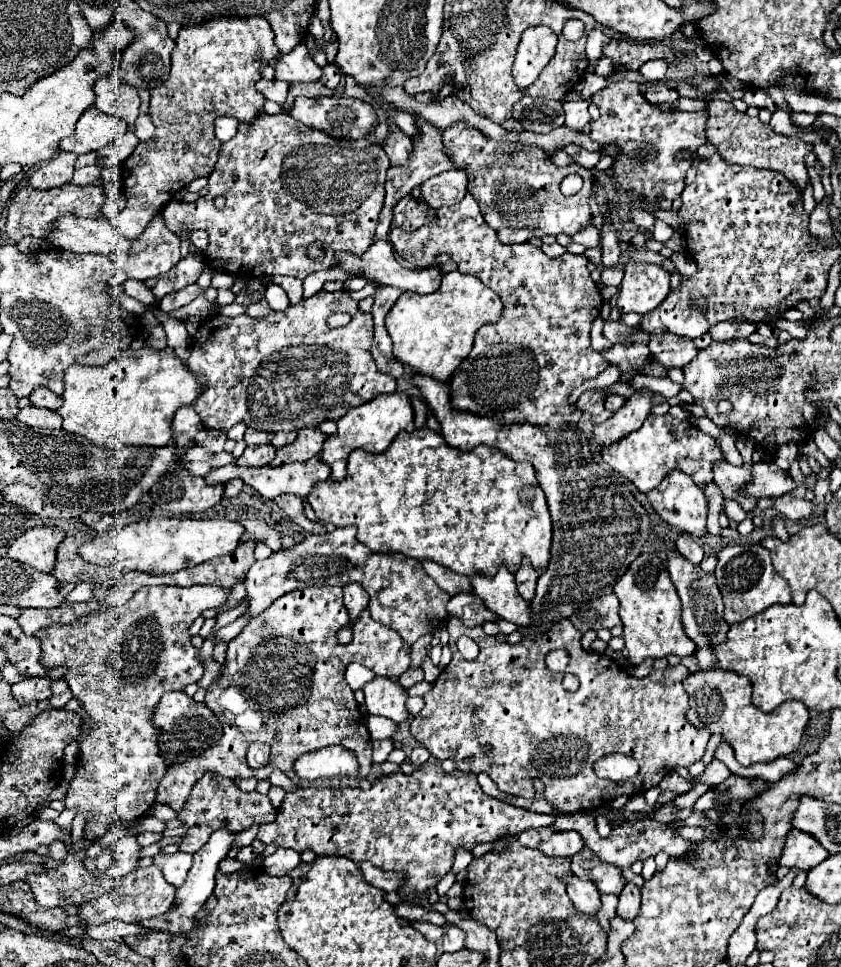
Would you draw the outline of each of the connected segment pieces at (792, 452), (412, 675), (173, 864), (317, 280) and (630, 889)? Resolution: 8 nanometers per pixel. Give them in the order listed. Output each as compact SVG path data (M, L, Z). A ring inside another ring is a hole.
M788 441L786 445L782 445L778 449L778 455L776 455L776 463L782 467L782 469L788 469L790 467L790 461L794 461L798 455L798 445L794 441Z
M410 667L406 672L400 675L400 683L408 689L408 687L412 687L414 683L419 683L424 680L424 673L422 668L419 667Z
M176 851L176 853L172 853L172 855L158 853L158 855L154 857L154 863L162 869L166 881L172 883L177 889L178 884L183 884L187 878L188 872L192 867L193 855L182 853L182 851Z
M328 269L328 271L316 271L316 273L312 273L310 277L306 277L304 279L304 297L312 297L318 289L322 289L322 283L324 281L348 281L348 279L352 279L352 277L364 277L360 271L358 273L344 273L344 271L332 271L332 269Z
M627 881L624 889L618 897L616 915L622 917L622 919L626 919L626 921L632 921L632 919L634 919L639 913L640 904L640 888Z

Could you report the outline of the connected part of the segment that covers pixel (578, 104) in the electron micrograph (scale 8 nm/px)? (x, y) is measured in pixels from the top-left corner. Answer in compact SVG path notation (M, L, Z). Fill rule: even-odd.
M564 101L564 117L566 117L566 127L570 129L582 129L586 123L590 123L590 113L588 113L588 101Z

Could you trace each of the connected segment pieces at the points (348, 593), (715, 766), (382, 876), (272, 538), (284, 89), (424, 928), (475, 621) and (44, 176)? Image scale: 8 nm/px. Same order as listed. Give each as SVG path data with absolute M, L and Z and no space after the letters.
M348 583L344 585L344 605L348 607L350 617L358 617L358 613L362 613L364 607L368 607L368 593L362 589L362 585L358 583Z
M712 759L712 763L706 767L706 771L704 771L700 777L696 777L694 781L708 783L708 785L716 787L716 785L720 785L722 781L726 781L730 775L732 775L732 773L730 773L730 769L728 769L724 763L720 763L720 761Z
M360 863L360 869L366 875L366 879L370 881L370 885L374 885L374 887L378 887L382 891L396 891L404 883L402 873L394 873L394 871L384 873L384 871L380 871L378 867L374 867L370 863Z
M240 521L240 525L246 529L244 535L240 537L240 541L262 541L266 543L270 549L274 551L280 551L280 535L270 527L266 525L264 521Z
M260 79L256 83L256 89L270 101L276 101L276 103L284 103L286 101L286 93L288 93L288 85L286 81L266 81L266 79Z
M414 921L412 925L414 925L414 929L418 929L426 939L430 939L430 941L434 941L434 943L444 935L442 927L436 927L436 925L428 923L428 921Z
M460 593L460 595L450 597L448 613L462 619L466 627L476 627L486 621L498 621L498 615L488 611L484 607L484 601L478 597L472 597L470 593Z
M60 151L52 161L44 163L30 175L28 185L34 189L52 189L66 185L72 181L74 165L76 165L76 155Z

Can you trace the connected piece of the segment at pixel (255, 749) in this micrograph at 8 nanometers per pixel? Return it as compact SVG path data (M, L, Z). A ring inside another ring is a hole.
M262 743L260 745L252 745L250 751L254 753L254 763L250 763L250 767L258 769L258 767L264 767L268 763L268 751L270 749L266 749L266 745L262 745Z

